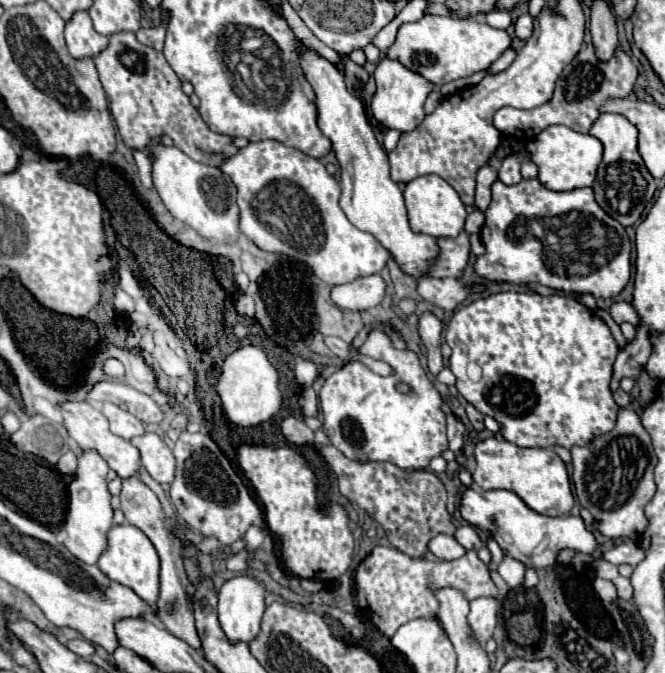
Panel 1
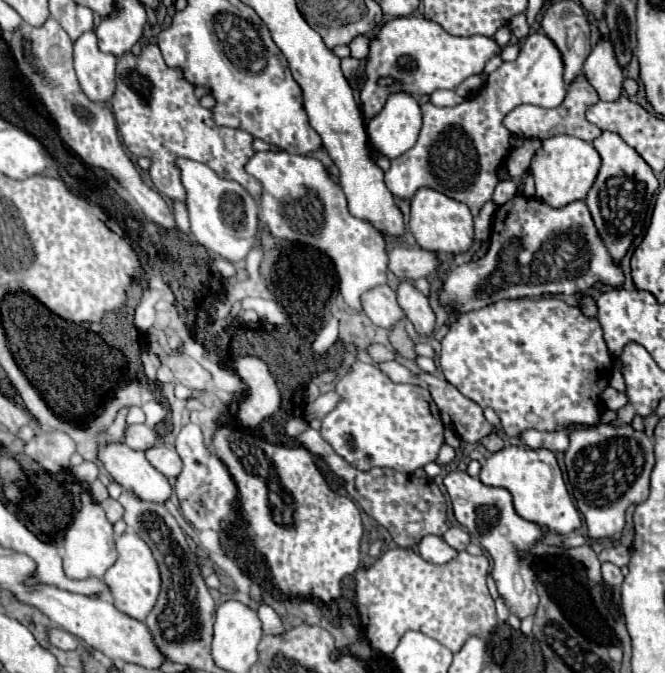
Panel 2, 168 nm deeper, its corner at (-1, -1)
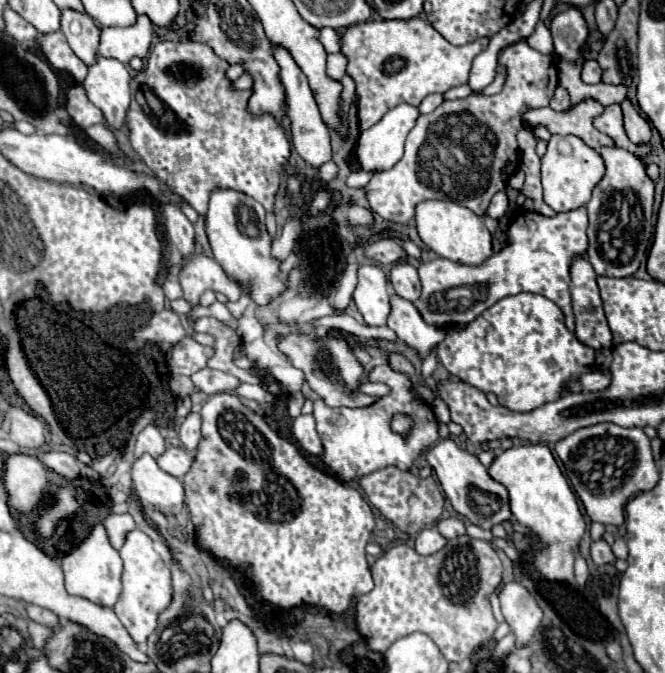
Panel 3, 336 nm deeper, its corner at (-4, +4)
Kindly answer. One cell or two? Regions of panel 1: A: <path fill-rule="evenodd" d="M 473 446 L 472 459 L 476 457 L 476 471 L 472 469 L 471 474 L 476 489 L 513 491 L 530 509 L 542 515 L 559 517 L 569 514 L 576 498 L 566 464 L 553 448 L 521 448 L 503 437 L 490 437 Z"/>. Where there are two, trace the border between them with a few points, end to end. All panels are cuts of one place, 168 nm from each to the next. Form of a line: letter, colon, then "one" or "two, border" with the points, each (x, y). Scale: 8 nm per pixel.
A: one

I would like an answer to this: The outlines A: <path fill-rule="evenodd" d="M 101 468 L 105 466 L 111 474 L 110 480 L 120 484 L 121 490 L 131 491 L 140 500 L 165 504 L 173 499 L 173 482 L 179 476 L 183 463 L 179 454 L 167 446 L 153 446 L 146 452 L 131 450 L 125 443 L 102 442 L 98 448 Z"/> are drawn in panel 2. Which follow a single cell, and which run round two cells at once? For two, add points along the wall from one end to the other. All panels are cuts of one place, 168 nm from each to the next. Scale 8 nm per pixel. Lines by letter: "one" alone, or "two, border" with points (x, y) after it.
A: two, border (146, 452), (146, 459), (171, 481)

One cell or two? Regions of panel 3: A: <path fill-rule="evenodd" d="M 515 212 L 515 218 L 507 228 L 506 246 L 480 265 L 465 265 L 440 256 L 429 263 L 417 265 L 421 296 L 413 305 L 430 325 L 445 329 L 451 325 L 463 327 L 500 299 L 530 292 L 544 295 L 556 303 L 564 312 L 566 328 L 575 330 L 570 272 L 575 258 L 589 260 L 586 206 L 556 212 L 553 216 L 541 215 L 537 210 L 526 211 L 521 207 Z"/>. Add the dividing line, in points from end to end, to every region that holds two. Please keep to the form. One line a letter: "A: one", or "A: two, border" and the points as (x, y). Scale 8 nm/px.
A: one

